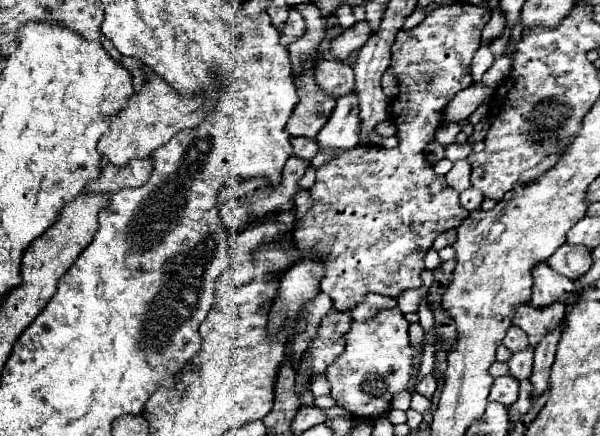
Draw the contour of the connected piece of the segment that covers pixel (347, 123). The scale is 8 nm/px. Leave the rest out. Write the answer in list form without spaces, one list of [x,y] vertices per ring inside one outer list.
[[[351,92],[349,96],[337,100],[337,106],[331,112],[327,124],[317,134],[319,150],[311,160],[311,166],[321,168],[327,162],[331,162],[331,158],[339,150],[349,150],[357,146],[359,132],[361,132],[361,118],[357,114],[357,96]]]

